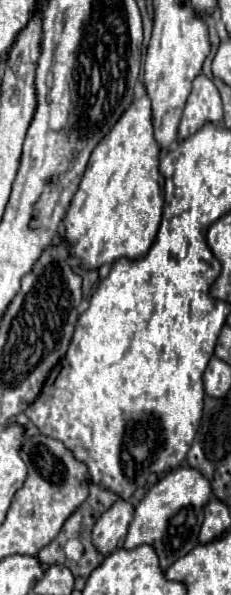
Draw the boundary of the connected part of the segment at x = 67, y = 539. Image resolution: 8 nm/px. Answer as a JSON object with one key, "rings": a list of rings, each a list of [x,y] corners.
{"rings":[[[91,484],[89,487],[89,495],[85,502],[76,510],[64,523],[60,533],[53,540],[49,542],[45,548],[39,550],[39,560],[43,564],[63,564],[69,568],[74,577],[89,576],[89,572],[97,568],[97,564],[101,564],[103,556],[95,550],[92,546],[91,531],[99,516],[113,506],[113,502],[117,500],[119,496],[113,492],[113,490],[105,490],[97,484]]]}

